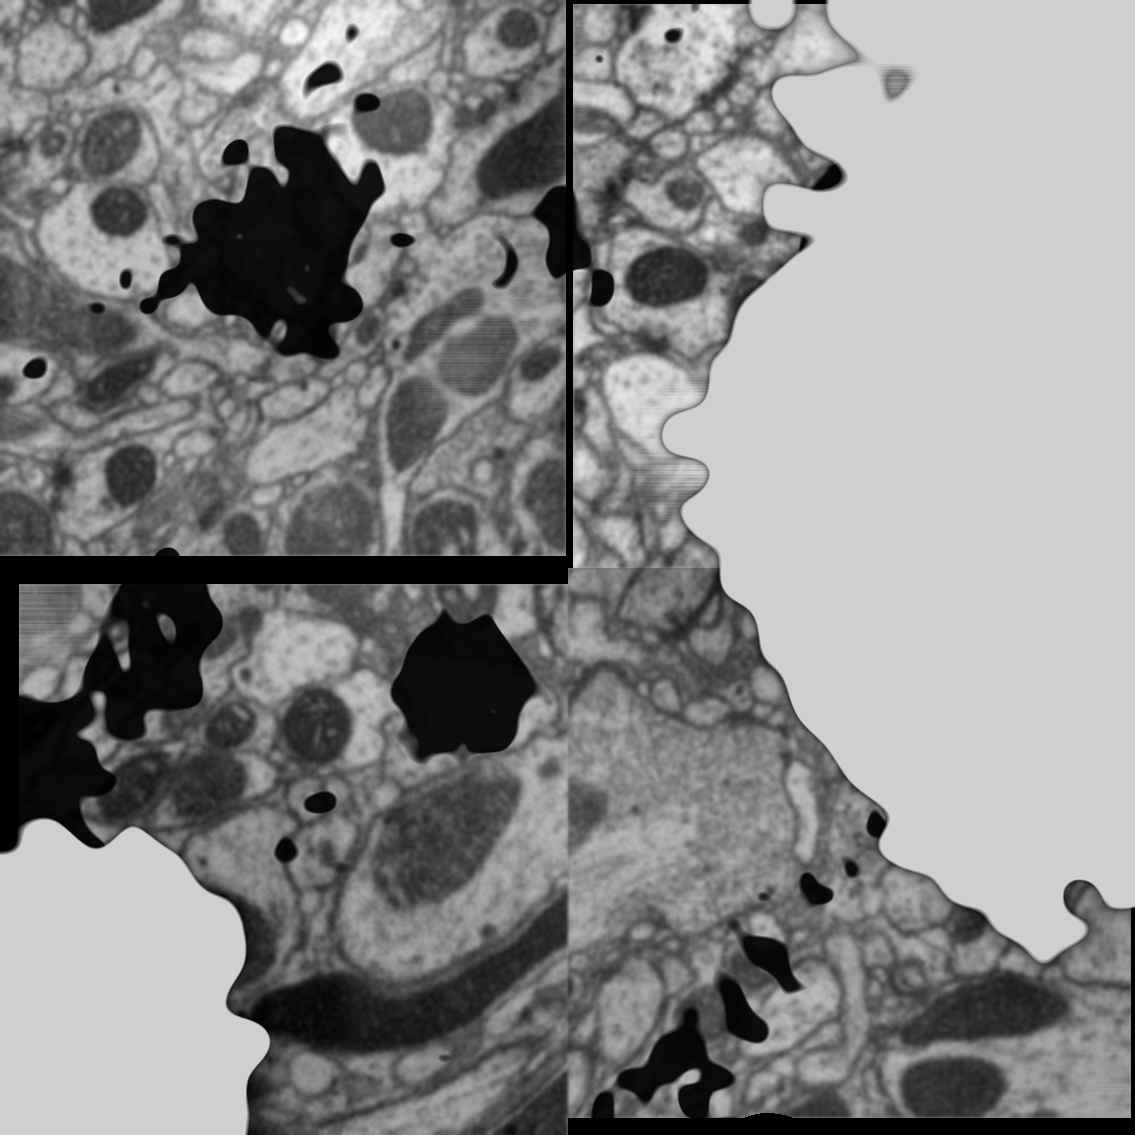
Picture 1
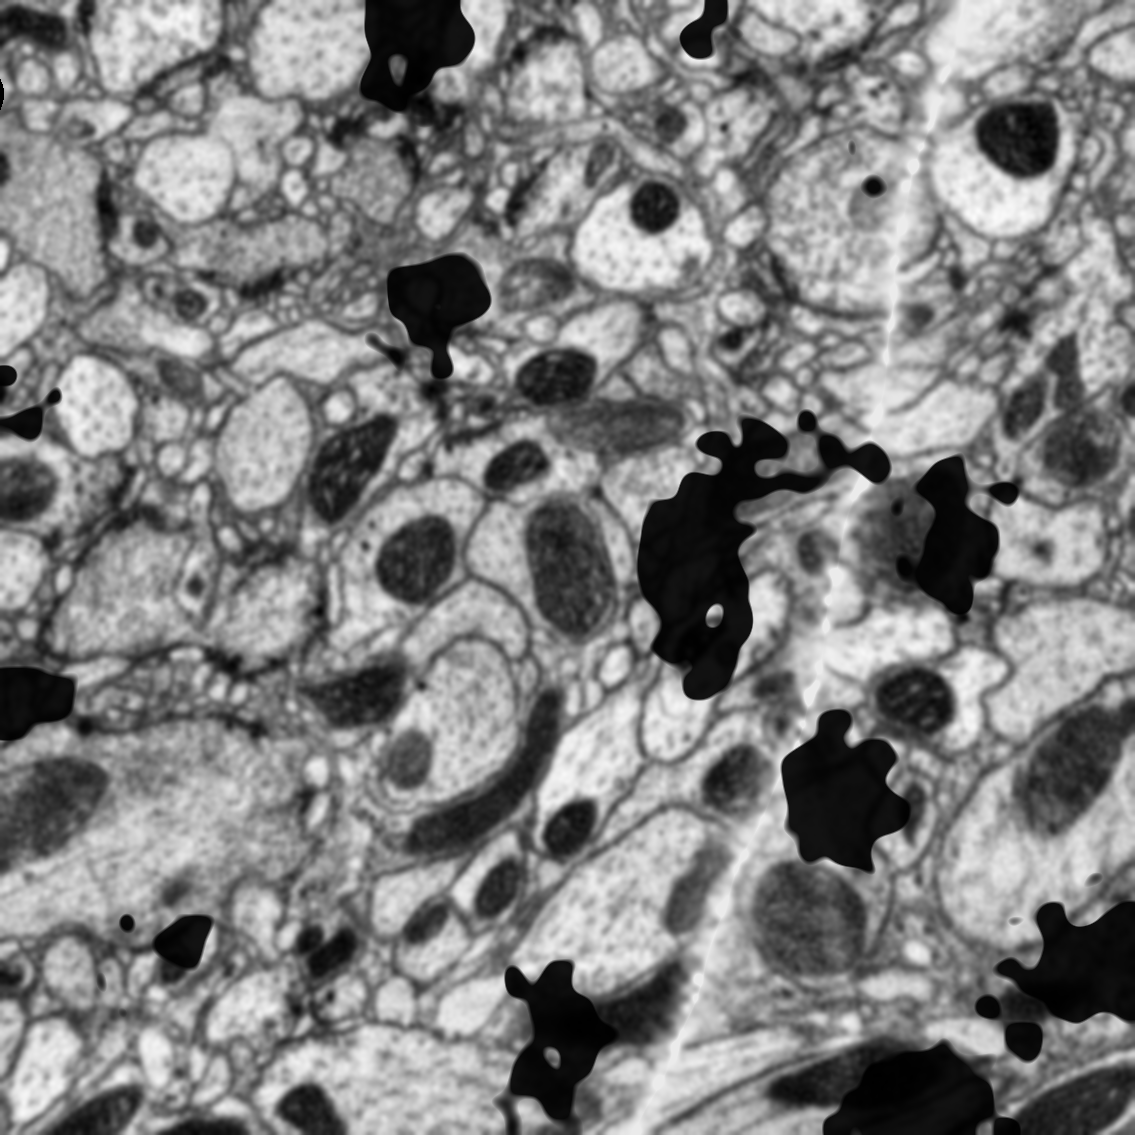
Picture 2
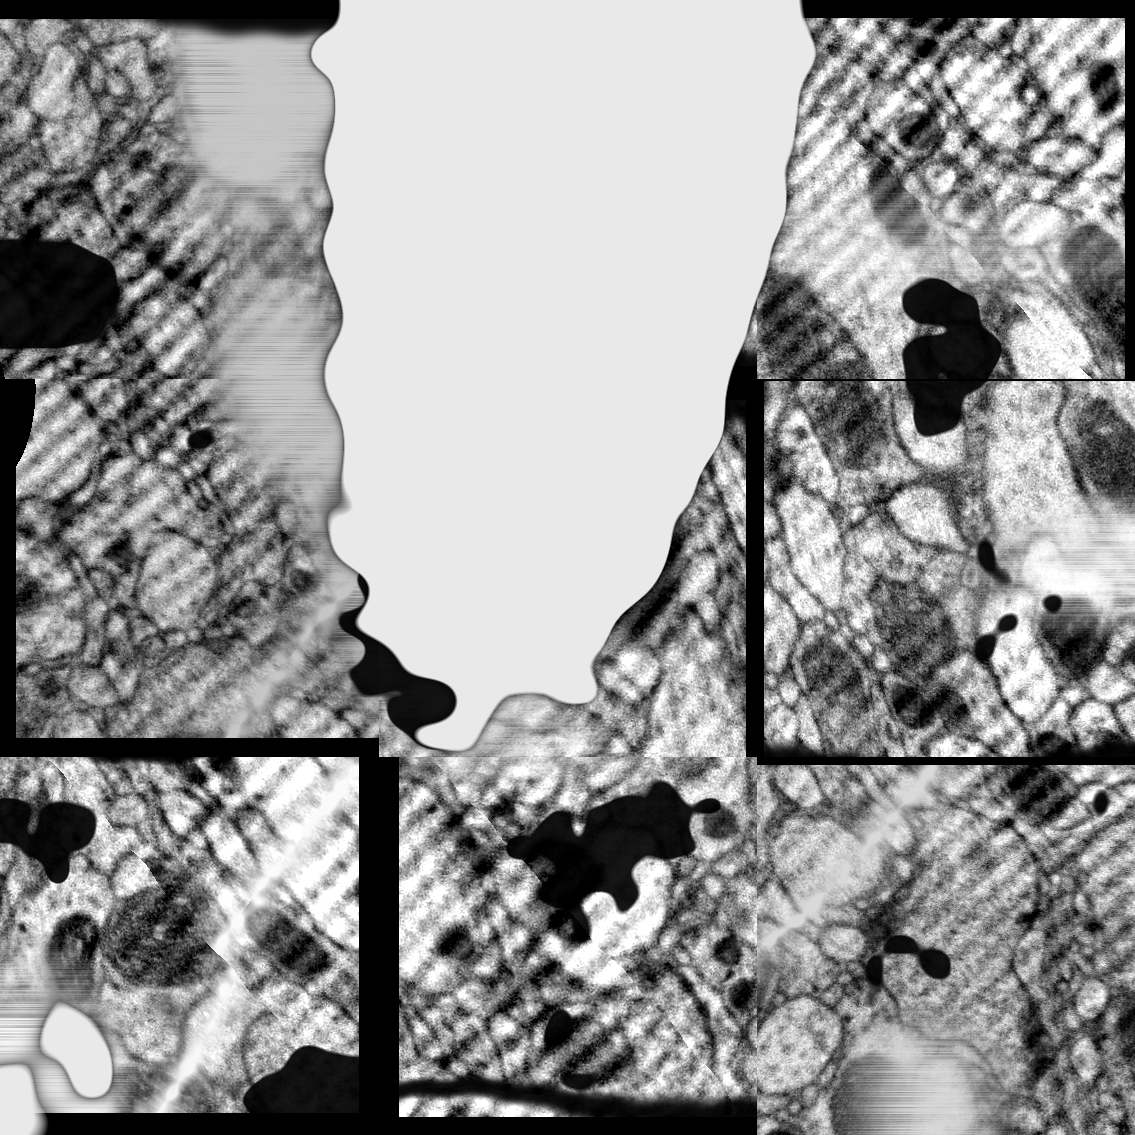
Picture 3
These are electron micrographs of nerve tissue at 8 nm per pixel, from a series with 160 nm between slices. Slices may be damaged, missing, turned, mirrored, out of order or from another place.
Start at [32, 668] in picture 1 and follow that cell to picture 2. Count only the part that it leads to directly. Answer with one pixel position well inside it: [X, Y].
[620, 661]

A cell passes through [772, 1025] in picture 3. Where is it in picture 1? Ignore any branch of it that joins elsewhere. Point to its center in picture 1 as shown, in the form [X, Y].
[653, 399]

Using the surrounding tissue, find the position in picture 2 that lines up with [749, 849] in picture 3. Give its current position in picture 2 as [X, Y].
[1028, 323]

